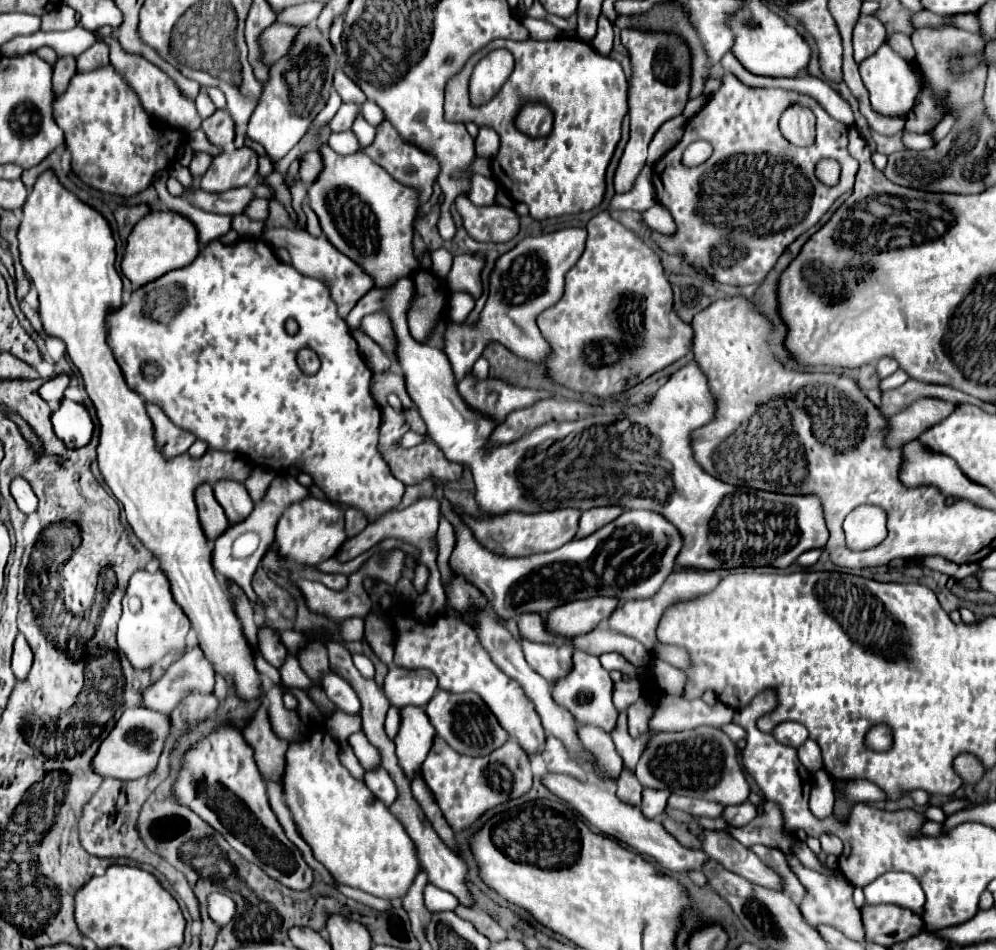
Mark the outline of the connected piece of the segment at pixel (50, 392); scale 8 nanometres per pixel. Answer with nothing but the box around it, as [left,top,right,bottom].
[39,374,69,410]

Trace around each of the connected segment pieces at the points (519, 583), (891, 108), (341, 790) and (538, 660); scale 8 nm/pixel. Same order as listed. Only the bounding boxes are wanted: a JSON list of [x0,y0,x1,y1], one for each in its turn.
[[443,510,683,620],[858,42,921,116],[281,728,419,900],[521,640,573,684]]

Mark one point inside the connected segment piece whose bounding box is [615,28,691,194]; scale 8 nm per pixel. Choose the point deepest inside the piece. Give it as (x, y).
(661, 62)

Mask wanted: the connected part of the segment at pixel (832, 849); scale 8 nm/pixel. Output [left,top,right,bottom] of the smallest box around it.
[819,834,843,856]

